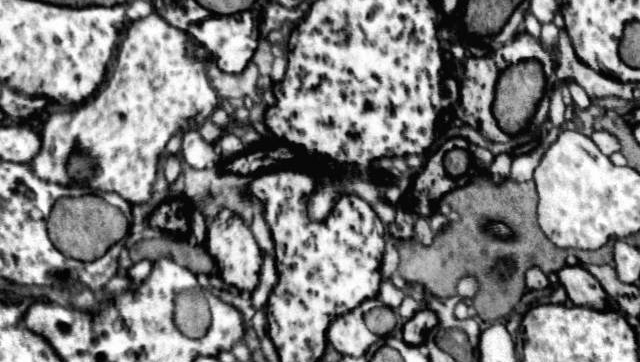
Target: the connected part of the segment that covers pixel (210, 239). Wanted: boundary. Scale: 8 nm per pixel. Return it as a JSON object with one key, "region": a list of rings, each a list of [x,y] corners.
{"region":[[[224,210],[218,214],[218,218],[208,227],[205,247],[218,266],[220,278],[226,284],[236,286],[238,290],[248,290],[248,292],[252,292],[256,288],[258,276],[260,276],[260,266],[262,266],[262,252],[250,232],[250,228],[234,212]]]}

